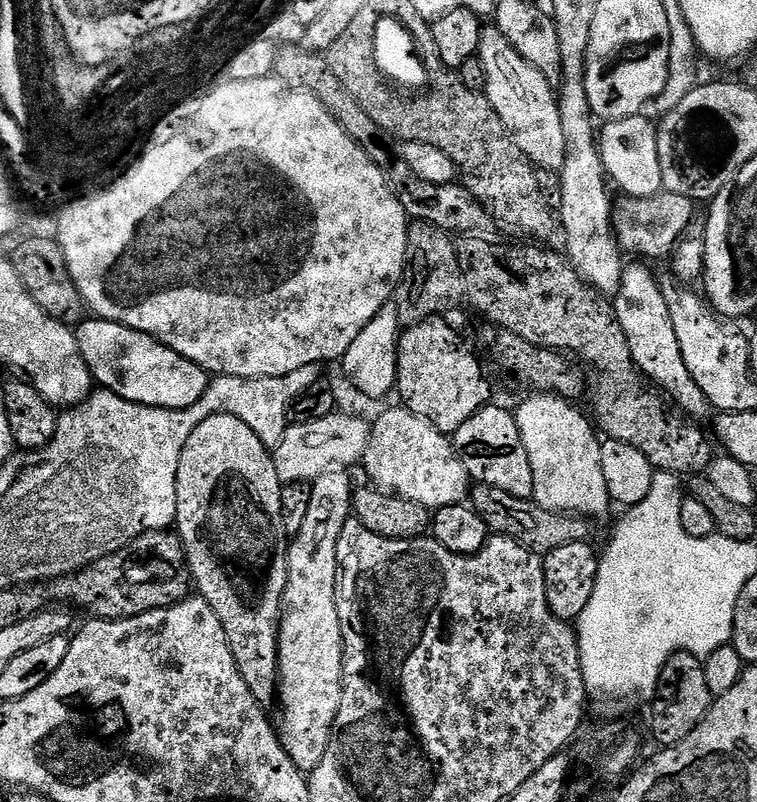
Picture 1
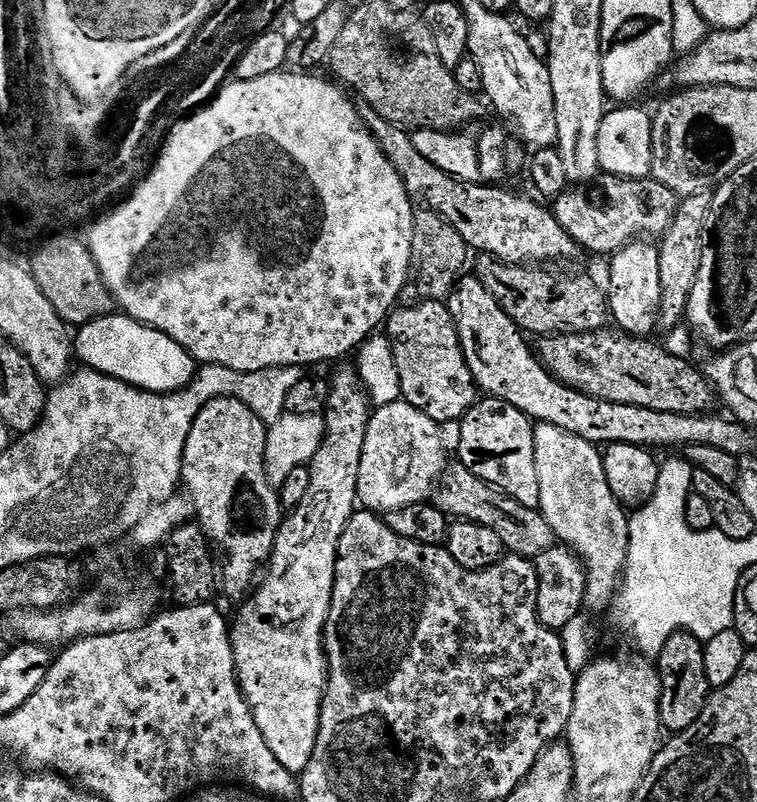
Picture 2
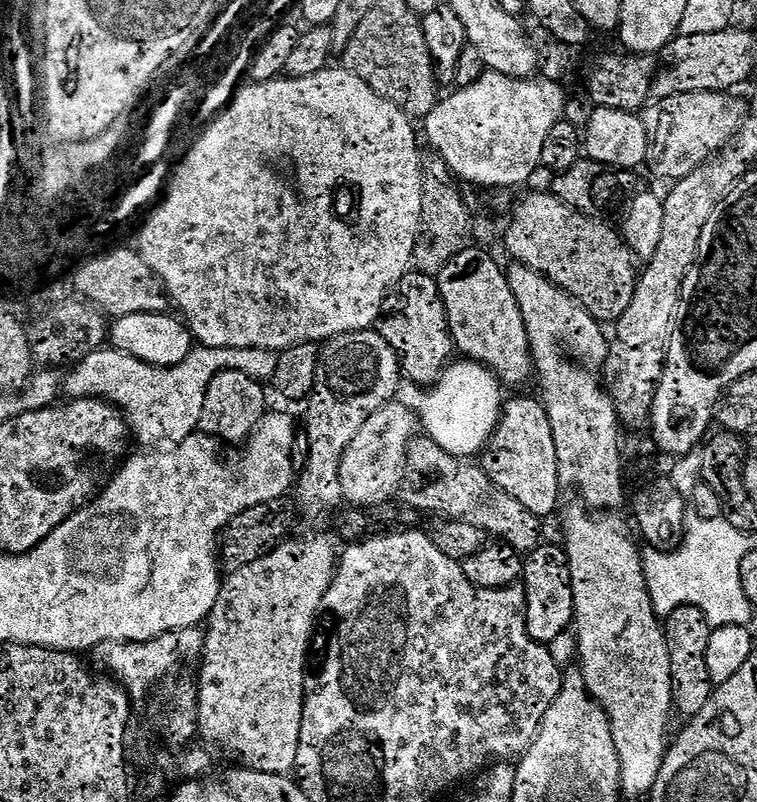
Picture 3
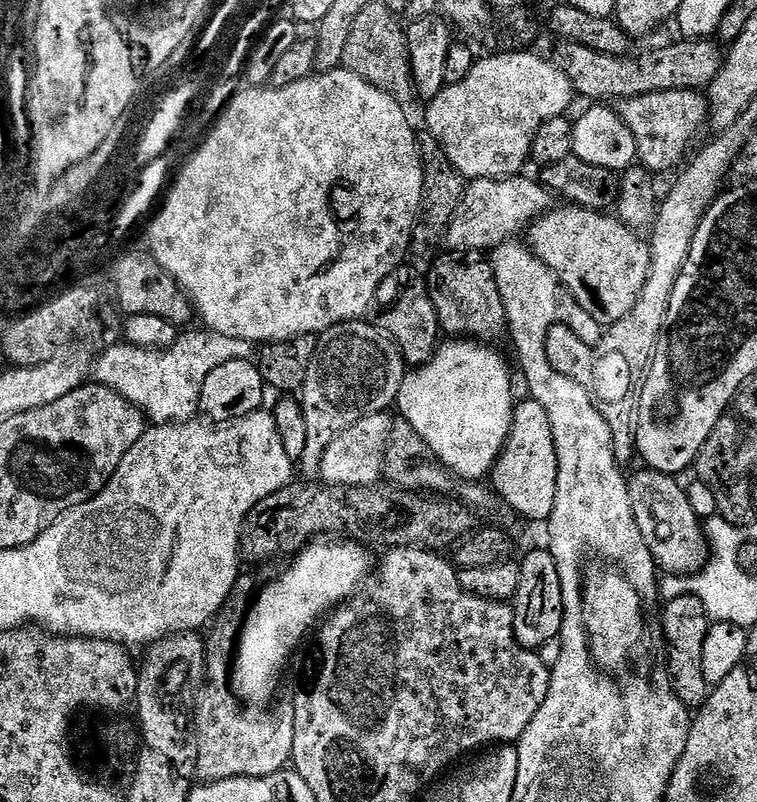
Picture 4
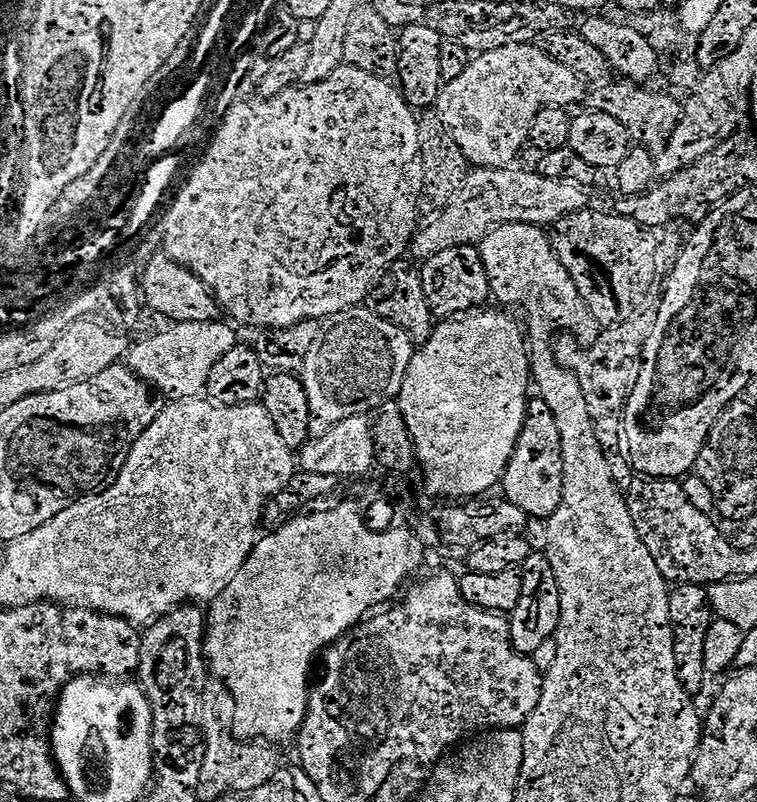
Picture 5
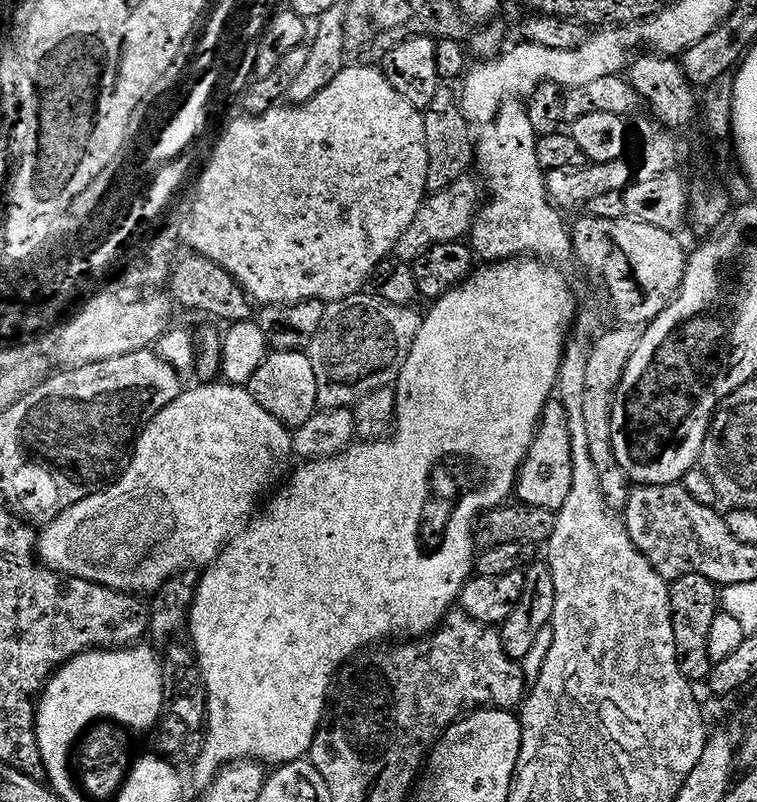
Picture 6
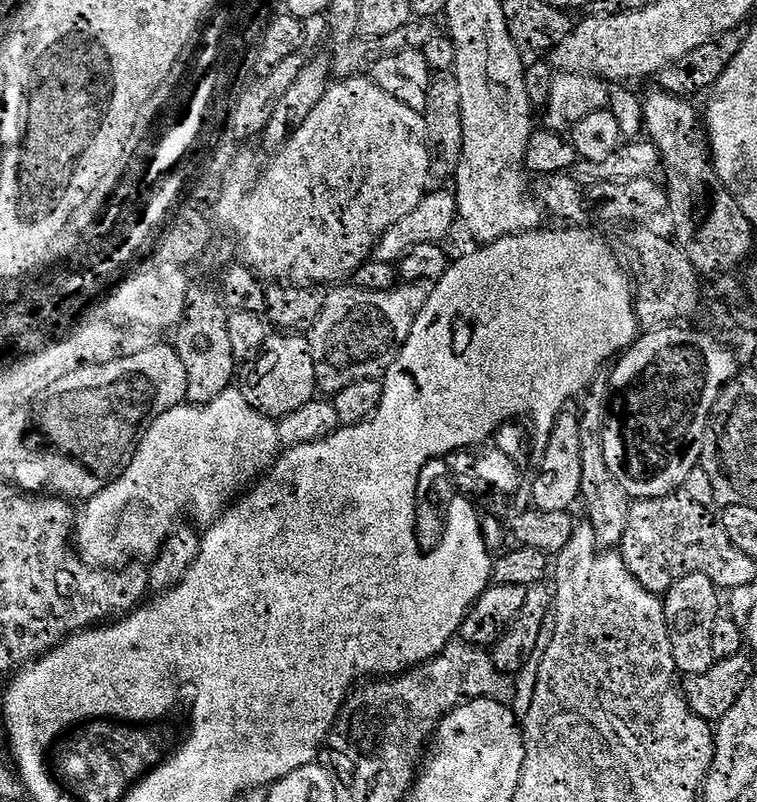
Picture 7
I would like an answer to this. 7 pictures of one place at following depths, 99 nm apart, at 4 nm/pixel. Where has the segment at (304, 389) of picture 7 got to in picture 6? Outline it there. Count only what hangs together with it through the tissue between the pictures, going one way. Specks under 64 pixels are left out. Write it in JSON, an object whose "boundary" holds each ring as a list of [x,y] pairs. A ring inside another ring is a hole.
{"boundary":[[[273,351],[258,366],[254,378],[246,385],[249,392],[272,416],[284,423],[289,430],[301,428],[318,411],[318,390],[320,376],[315,359],[307,356],[307,351]]]}

